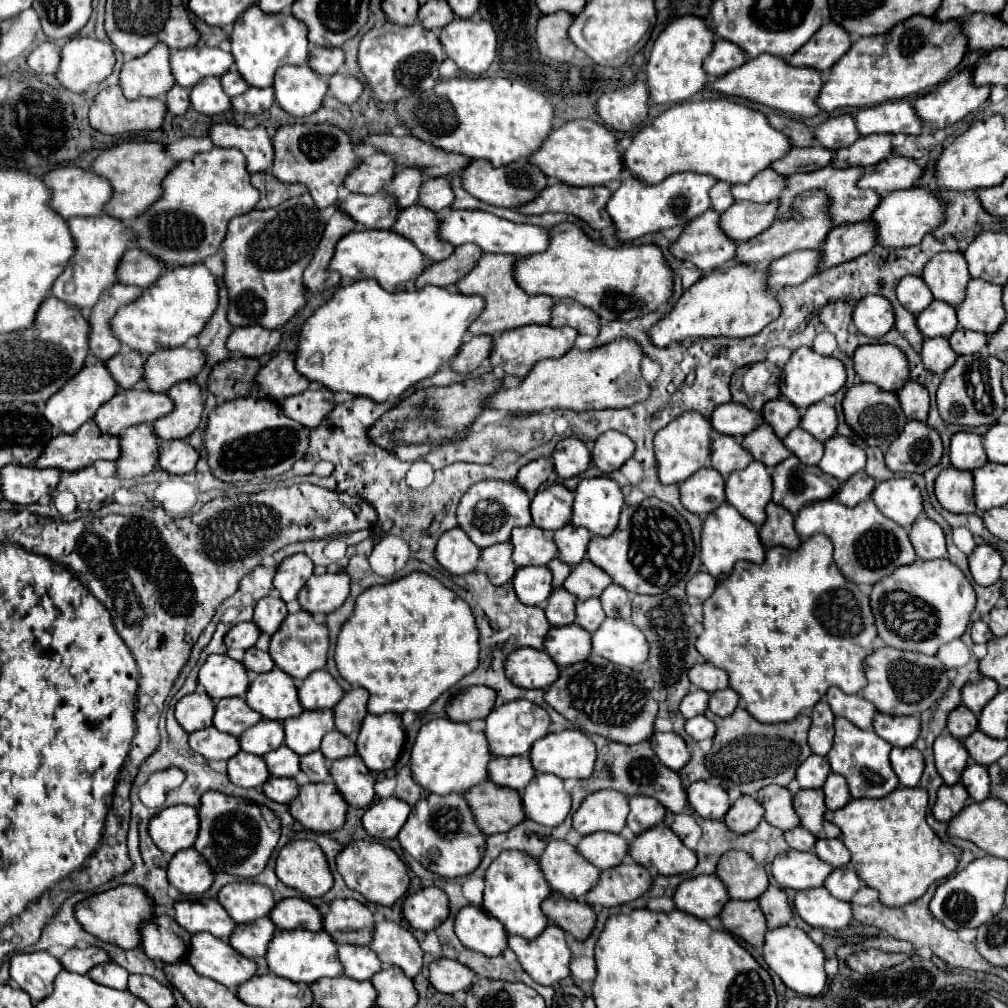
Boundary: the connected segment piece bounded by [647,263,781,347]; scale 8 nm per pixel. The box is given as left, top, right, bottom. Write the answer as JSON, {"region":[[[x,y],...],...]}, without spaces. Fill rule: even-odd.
{"region":[[[733,265],[727,273],[713,271],[705,279],[693,283],[673,309],[659,319],[649,331],[649,339],[655,347],[669,347],[685,339],[707,339],[707,337],[733,337],[743,339],[759,333],[765,325],[777,319],[781,307],[777,299],[767,293],[765,269],[753,269],[749,265]]]}

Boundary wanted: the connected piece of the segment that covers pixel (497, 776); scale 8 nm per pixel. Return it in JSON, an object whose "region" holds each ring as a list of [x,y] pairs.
{"region":[[[517,755],[517,757],[493,757],[489,763],[489,779],[497,785],[511,787],[517,791],[523,791],[533,779],[533,765],[529,755]]]}

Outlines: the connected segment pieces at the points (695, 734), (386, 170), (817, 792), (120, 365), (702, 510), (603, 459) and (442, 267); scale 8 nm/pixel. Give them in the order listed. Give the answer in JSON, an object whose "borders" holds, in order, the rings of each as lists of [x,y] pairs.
{"borders":[[[[701,715],[701,717],[689,719],[689,721],[685,723],[685,731],[687,731],[695,741],[703,741],[703,739],[715,735],[717,725],[715,725],[711,719],[707,719],[705,715]]],[[[373,153],[371,157],[365,157],[343,181],[345,189],[351,193],[361,195],[373,195],[379,193],[385,185],[391,183],[395,175],[395,163],[393,157],[383,153]]],[[[801,789],[795,793],[793,807],[801,819],[801,825],[811,831],[815,837],[827,837],[827,835],[841,835],[839,829],[827,829],[829,823],[825,823],[825,795],[821,789]]],[[[123,347],[117,355],[113,355],[111,359],[105,361],[105,367],[113,375],[117,387],[131,389],[131,385],[135,385],[137,381],[141,381],[143,363],[145,361],[141,359],[139,353]]],[[[703,467],[681,485],[681,503],[697,515],[707,515],[725,503],[725,479],[719,471]]],[[[607,431],[603,433],[593,447],[593,465],[601,469],[603,473],[611,473],[619,469],[635,451],[635,443],[619,433],[619,431]]],[[[473,243],[459,245],[455,247],[453,255],[449,255],[449,259],[427,265],[427,269],[417,277],[415,287],[421,289],[425,285],[435,285],[449,289],[455,281],[465,277],[475,267],[479,257],[481,257],[481,249],[475,247]]]]}

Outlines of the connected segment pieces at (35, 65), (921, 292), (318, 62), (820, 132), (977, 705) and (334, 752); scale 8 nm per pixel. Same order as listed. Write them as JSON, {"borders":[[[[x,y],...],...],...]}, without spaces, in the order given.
{"borders":[[[[45,41],[41,43],[29,57],[27,63],[35,73],[45,73],[45,75],[55,75],[57,67],[61,61],[61,51],[53,43]]],[[[907,275],[905,279],[901,279],[901,283],[897,285],[897,297],[903,307],[915,315],[929,307],[929,303],[933,301],[927,283],[923,283],[923,279],[915,275]]],[[[311,47],[309,53],[309,67],[323,75],[325,79],[335,75],[341,65],[345,63],[345,55],[341,49],[325,49],[325,47]]],[[[839,115],[833,119],[827,119],[821,123],[815,131],[813,137],[817,145],[821,147],[831,147],[831,151],[837,151],[841,147],[849,147],[857,141],[859,133],[855,127],[855,121],[851,115]]],[[[981,677],[975,683],[967,683],[961,689],[961,697],[963,697],[963,705],[969,707],[975,715],[979,715],[983,711],[983,707],[999,693],[999,685],[989,679],[989,677]]],[[[333,729],[323,737],[321,753],[329,761],[335,761],[335,759],[343,759],[343,757],[349,757],[349,755],[357,753],[357,749],[355,749],[355,743],[347,735],[341,735],[337,729]]]]}

